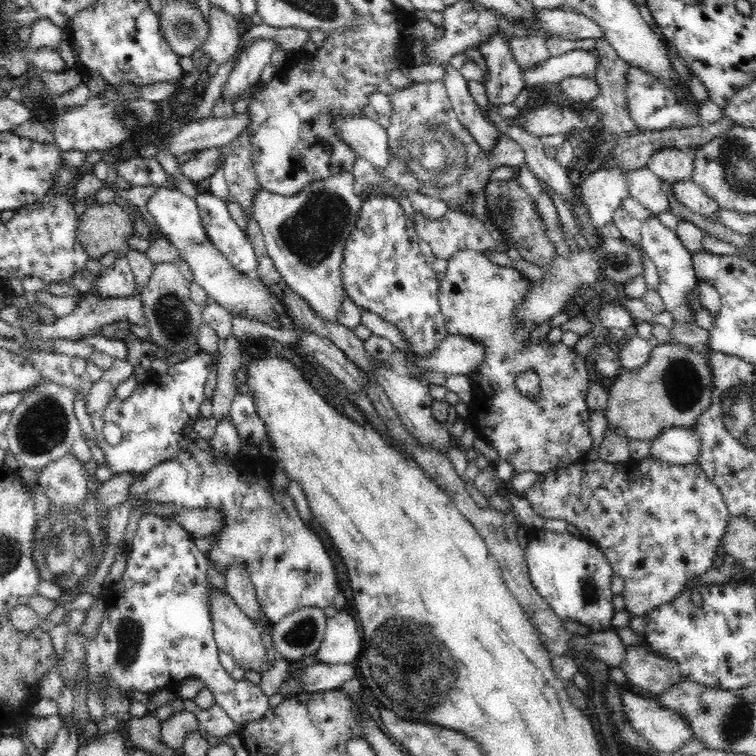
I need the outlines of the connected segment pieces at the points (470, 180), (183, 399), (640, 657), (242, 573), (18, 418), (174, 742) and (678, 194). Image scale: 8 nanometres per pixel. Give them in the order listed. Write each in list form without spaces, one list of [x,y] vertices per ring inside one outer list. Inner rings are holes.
[[[440,81],[412,83],[408,88],[398,88],[393,95],[390,95],[390,101],[394,109],[390,116],[391,124],[386,128],[388,143],[390,143],[390,163],[388,168],[376,168],[376,171],[401,188],[438,198],[443,200],[448,208],[467,214],[467,210],[478,202],[478,198],[481,198],[481,192],[485,190],[489,181],[488,176],[496,166],[516,167],[524,163],[526,153],[522,145],[508,135],[502,135],[496,140],[492,152],[484,152],[462,126],[451,106],[446,87]]]
[[[200,350],[194,356],[169,366],[168,371],[159,375],[156,382],[148,380],[144,387],[135,389],[126,400],[121,401],[115,397],[104,412],[91,418],[96,431],[96,444],[105,454],[104,464],[114,475],[136,473],[136,476],[140,476],[178,454],[181,430],[188,425],[192,426],[192,419],[198,416],[199,408],[205,400],[204,386],[212,362],[216,360],[218,357]],[[108,422],[122,430],[122,439],[116,445],[109,444],[102,434],[102,428]]]
[[[643,640],[637,647],[626,646],[624,660],[619,667],[626,673],[630,684],[637,690],[643,688],[653,697],[687,679],[679,673],[677,662],[656,654]]]
[[[232,564],[225,574],[225,592],[238,605],[238,608],[251,618],[255,623],[260,618],[260,605],[257,599],[255,586],[253,585],[247,570],[239,564]]]
[[[46,380],[43,385],[26,394],[16,409],[12,410],[5,437],[8,440],[8,450],[16,455],[22,466],[38,471],[48,463],[62,458],[76,440],[85,436],[74,404],[74,389]]]
[[[190,704],[161,723],[161,742],[169,748],[182,749],[186,734],[198,731],[199,712]]]
[[[692,180],[678,181],[671,184],[671,191],[674,196],[688,208],[688,210],[717,221],[718,203],[710,198],[704,191]]]

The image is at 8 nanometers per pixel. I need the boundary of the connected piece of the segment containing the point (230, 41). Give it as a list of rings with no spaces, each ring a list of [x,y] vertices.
[[[211,5],[209,11],[209,35],[201,46],[217,65],[228,62],[236,56],[240,46],[241,34],[234,15],[224,12],[219,6]]]

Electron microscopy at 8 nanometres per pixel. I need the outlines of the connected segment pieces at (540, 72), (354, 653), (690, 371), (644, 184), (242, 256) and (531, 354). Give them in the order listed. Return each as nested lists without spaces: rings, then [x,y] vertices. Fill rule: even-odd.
[[[570,51],[562,56],[550,56],[542,65],[532,69],[523,69],[525,86],[559,83],[562,78],[584,76],[595,78],[601,64],[601,56],[591,51]]]
[[[341,610],[327,620],[324,638],[314,655],[322,664],[351,664],[360,656],[362,647],[356,620]]]
[[[660,343],[653,348],[648,362],[636,370],[622,370],[607,389],[608,403],[604,414],[610,429],[620,429],[632,440],[650,440],[664,429],[672,427],[692,427],[696,420],[712,405],[712,369],[708,365],[708,354],[699,354],[680,344]]]
[[[648,167],[626,172],[628,192],[653,215],[670,210],[670,202],[662,189],[663,180]]]
[[[198,193],[195,201],[210,242],[216,245],[236,271],[254,275],[258,261],[252,243],[230,217],[226,203],[212,193]]]
[[[472,249],[456,251],[448,260],[444,280],[439,282],[439,306],[446,322],[448,335],[472,339],[474,343],[484,343],[486,352],[476,370],[467,374],[475,396],[473,426],[482,439],[487,440],[500,459],[508,461],[519,472],[558,470],[559,466],[572,464],[578,459],[591,455],[592,436],[590,435],[591,411],[587,406],[587,394],[592,374],[588,358],[580,356],[573,348],[564,344],[549,344],[547,338],[531,342],[530,334],[537,326],[517,324],[515,311],[533,288],[534,280],[526,278],[522,272],[510,266],[501,266],[488,260],[484,254]],[[533,370],[540,377],[540,397],[532,400],[520,395],[516,387],[516,376],[520,372]]]

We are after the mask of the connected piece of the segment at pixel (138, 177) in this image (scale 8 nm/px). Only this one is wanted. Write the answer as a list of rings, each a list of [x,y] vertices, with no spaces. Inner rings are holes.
[[[148,157],[118,161],[116,176],[120,175],[132,186],[156,186],[178,191],[178,185],[172,187],[173,178],[168,175],[156,158]]]

